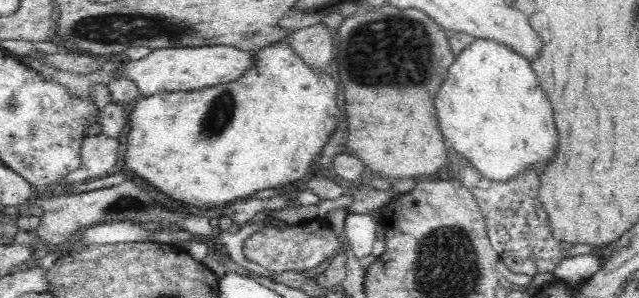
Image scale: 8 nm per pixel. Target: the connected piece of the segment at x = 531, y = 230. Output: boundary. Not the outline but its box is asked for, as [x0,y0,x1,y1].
[457,162,574,277]

